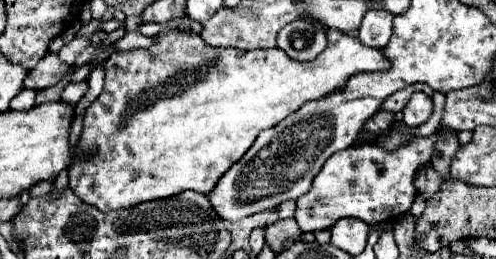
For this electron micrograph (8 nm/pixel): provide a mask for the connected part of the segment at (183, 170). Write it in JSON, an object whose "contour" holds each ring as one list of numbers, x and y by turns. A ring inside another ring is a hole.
{"contour":[[167,29,159,35,155,35,157,43,149,49,135,49,135,51,115,51,111,55,111,59,105,63,105,85,103,85,103,93,93,101,93,105,87,109,85,119,83,119,83,133,79,137,79,145,81,149,91,149,95,151,95,157,91,161,75,161,69,167,69,187,73,189,73,193,77,197,81,197,81,201,85,201,87,205,93,205,97,209,101,209,103,213,107,211,119,211,119,209,131,209,139,203,145,201,155,201,155,199,165,199,165,197,173,197,179,195,187,189,193,189,197,193,209,195,217,181,223,177,223,173,237,163,245,151,253,145,253,141,257,139,257,135,269,127,275,127,277,123,281,123,287,115,295,113,301,105,305,105,307,101,315,101,321,99,325,95,329,95,331,91,335,91,337,87,341,87,351,75,361,73,361,71,385,71,389,69,389,61,383,57,381,49,369,49,365,45,361,45,359,39,345,35,337,29,327,31,327,49,315,59,315,61,307,61,307,63,299,63,293,61,291,57,287,57,281,49,261,49,261,51,241,51,241,49,221,49,221,47,211,47,207,45,201,35,197,33,181,33,177,29]]}

